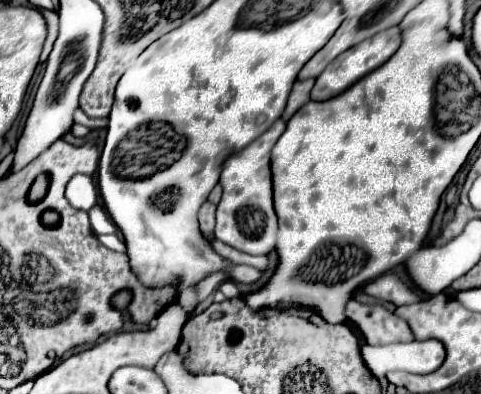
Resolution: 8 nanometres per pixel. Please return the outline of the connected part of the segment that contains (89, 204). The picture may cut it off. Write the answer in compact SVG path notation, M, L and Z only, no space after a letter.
M77 174L77 176L71 178L65 194L67 194L67 200L73 208L79 208L79 210L85 210L85 212L89 212L97 204L95 184L89 176L83 176L83 174Z

